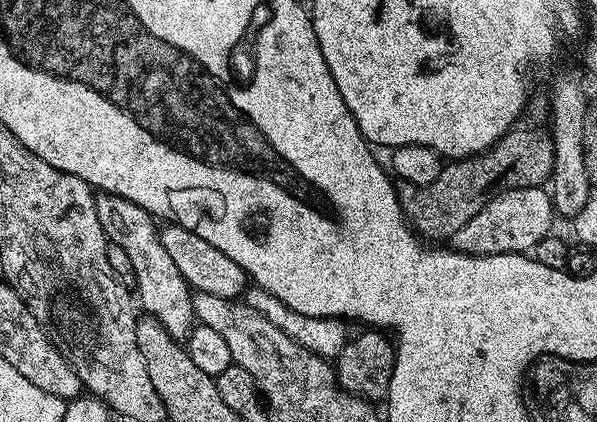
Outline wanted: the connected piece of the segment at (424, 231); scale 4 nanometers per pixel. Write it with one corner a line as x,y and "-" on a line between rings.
513,127
485,153
473,157
453,160
440,170
438,179
429,185
399,186
400,206
404,208
404,220
416,230
421,238
433,237
433,242
451,239
454,234
490,199
494,199
507,189
541,187
551,178
554,167
554,143
547,132
540,129
520,129

